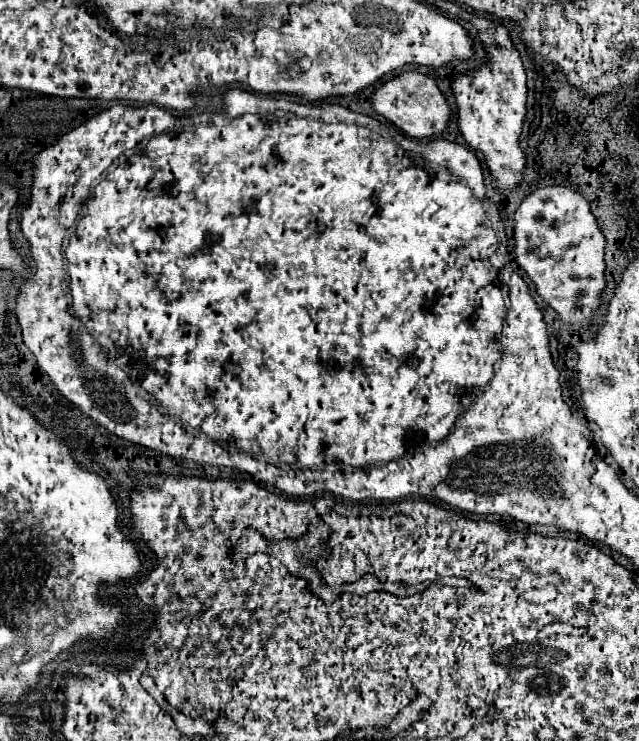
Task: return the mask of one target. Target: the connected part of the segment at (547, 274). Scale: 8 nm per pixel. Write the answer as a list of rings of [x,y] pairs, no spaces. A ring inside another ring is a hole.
[[[540,188],[532,192],[514,216],[516,262],[536,284],[538,294],[564,322],[586,330],[596,318],[600,292],[604,288],[604,246],[606,238],[582,194],[566,188]]]

